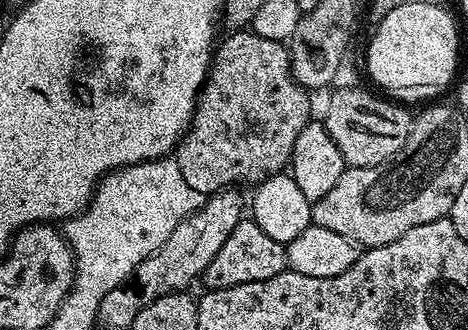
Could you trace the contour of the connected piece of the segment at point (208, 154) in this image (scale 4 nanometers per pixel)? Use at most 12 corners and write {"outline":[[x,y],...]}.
{"outline":[[281,40],[217,45],[176,145],[209,194],[289,165],[311,93]]}

